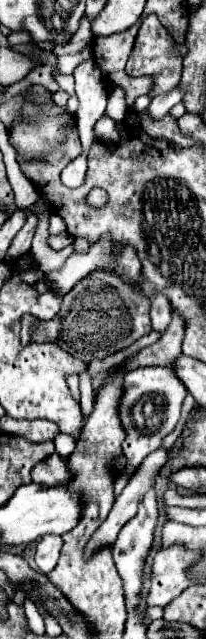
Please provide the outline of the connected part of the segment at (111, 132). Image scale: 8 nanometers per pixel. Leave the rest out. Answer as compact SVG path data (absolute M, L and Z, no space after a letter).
M103 116L101 122L97 122L95 136L105 136L105 142L113 142L113 144L117 144L119 138L121 138L115 122L111 118L107 118L107 116Z

